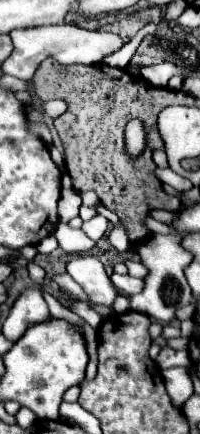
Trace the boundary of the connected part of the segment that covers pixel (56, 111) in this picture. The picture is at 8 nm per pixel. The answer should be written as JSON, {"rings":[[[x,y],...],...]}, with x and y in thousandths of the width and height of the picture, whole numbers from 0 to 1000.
{"rings":[[[245,230],[245,235],[255,240],[215,235],[215,258],[245,263],[255,272],[285,272],[285,267],[305,267],[335,253],[335,235],[325,235],[325,244],[295,244],[295,235],[315,235],[315,230]]]}

